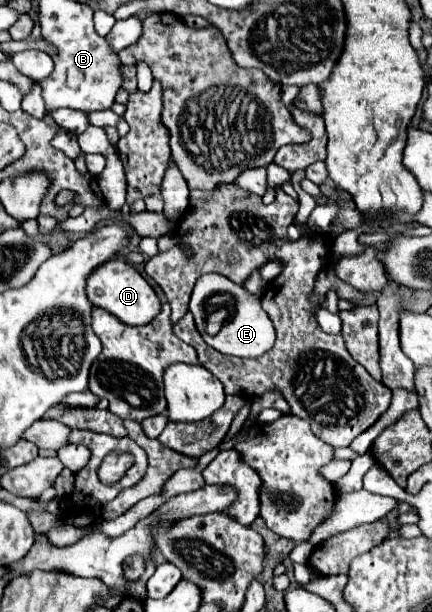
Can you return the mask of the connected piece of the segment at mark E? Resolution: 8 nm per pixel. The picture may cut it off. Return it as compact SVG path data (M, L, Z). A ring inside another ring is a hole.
M205 274L197 280L193 294L191 294L189 310L195 316L195 324L203 336L203 340L209 346L213 346L215 350L221 350L223 354L239 356L239 358L257 358L257 356L265 354L267 350L271 350L271 346L275 342L275 328L273 328L273 322L269 320L267 312L261 308L261 298L247 292L241 284L235 284L233 280L225 278L223 274ZM217 310L225 310L227 318L223 320L219 332L215 336L211 336L211 334L207 334L207 320L209 320L209 314L213 314Z

